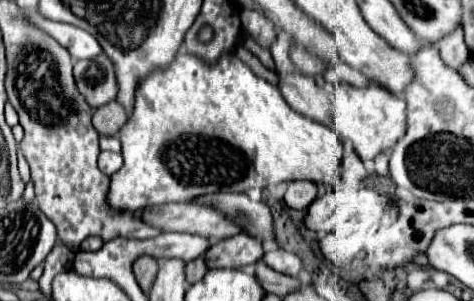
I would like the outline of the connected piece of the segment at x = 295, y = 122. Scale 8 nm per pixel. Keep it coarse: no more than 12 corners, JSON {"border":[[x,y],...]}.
{"border":[[234,53],[136,91],[112,211],[336,187],[342,141]]}

